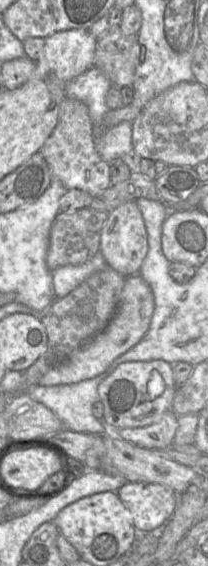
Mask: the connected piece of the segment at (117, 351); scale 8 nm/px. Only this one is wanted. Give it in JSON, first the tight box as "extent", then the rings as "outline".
{"extent":[39,274,155,386],"outline":[[[140,274],[126,278],[116,312],[106,329],[67,360],[50,369],[39,381],[41,386],[75,384],[105,372],[113,361],[126,353],[147,333],[155,308],[155,299],[149,284]]]}

